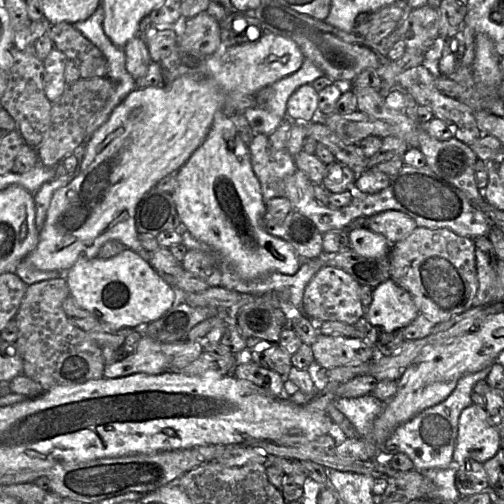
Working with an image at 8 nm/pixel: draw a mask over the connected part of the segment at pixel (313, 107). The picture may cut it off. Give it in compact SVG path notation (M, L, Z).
M303 84L299 86L289 97L287 101L286 115L292 118L294 121L313 121L319 122L321 118L326 116L320 116L318 113L318 91L310 84Z

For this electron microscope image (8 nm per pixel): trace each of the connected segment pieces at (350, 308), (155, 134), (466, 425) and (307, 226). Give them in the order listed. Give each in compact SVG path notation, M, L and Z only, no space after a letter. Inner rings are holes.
M323 266L305 288L302 311L311 319L339 321L353 325L365 315L365 308L360 300L361 285L346 271L330 266Z
M263 32L255 42L247 42L242 44L237 42L236 45L230 47L222 47L219 45L218 49L212 54L205 56L204 60L201 60L198 67L193 71L184 74L176 78L169 86L159 87L151 86L146 88L137 88L131 91L128 96L118 104L111 112L109 118L101 126L99 126L85 145L85 152L80 163L79 173L77 176L70 181L66 186L58 189L50 202L50 206L47 211L45 223L39 230L39 241L33 251L31 251L27 258L30 259L32 264L39 270L58 270L67 272L75 262L82 258L93 258L97 257L100 248L103 244L109 240L119 240L127 248L138 253L143 259L150 262L151 255L149 252L142 247L141 242L138 238L138 232L135 224L135 211L136 206L142 197L155 185L157 182L167 174L176 172L191 156L191 154L201 145L205 140L208 132L211 128L215 113L223 109L226 103L228 95L253 95L260 89L276 82L277 80L286 77L295 72L304 62L305 58L300 50L299 46L293 40L286 38L281 35L274 34L272 32Z
M474 404L466 407L459 416L453 464L460 467L467 460L483 464L500 449L499 433L486 409Z
M291 210L266 231L289 242L301 258L315 259L323 254L323 235L314 222L303 214Z

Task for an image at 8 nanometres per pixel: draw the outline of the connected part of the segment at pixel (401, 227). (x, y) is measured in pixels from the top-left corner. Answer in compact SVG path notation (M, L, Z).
M387 210L368 218L367 227L378 234L385 236L390 244L407 237L418 226L406 213L397 210Z

